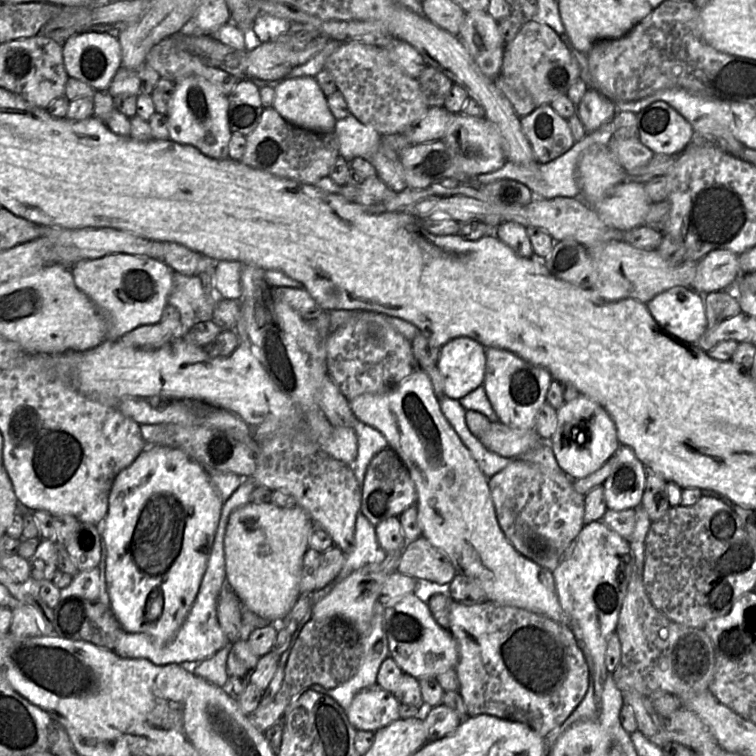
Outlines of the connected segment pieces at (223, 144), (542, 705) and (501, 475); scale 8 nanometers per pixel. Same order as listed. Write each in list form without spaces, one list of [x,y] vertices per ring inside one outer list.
[[[188,76],[176,81],[167,109],[169,139],[191,145],[213,159],[227,159],[232,136],[228,122],[228,96],[207,80]]]
[[[451,598],[448,631],[458,648],[459,660],[454,670],[468,717],[485,714],[520,722],[545,737],[570,716],[588,690],[588,665],[569,624],[514,606],[491,601],[463,604]]]
[[[515,460],[507,465],[504,469],[497,472],[488,479],[488,485],[490,489],[491,499],[493,502],[496,518],[498,524],[503,531],[506,538],[511,542],[514,548],[522,554],[524,557],[532,560],[541,567],[553,572],[559,565],[562,558],[565,556],[567,550],[577,538],[579,533],[584,527],[583,517],[584,517],[584,496],[579,494],[573,487],[573,480],[568,477],[564,472],[556,473],[540,465],[530,463],[524,460]]]

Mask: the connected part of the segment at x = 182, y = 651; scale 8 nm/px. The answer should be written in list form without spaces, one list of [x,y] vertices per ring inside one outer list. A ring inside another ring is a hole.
[[[251,477],[243,478],[240,486],[223,503],[218,527],[212,544],[211,553],[203,574],[201,584],[195,601],[181,627],[171,640],[165,643],[157,643],[149,635],[144,633],[129,633],[123,631],[117,641],[114,652],[122,658],[143,658],[155,665],[170,663],[182,664],[184,662],[201,662],[213,656],[229,643],[222,631],[217,617],[217,598],[221,587],[226,582],[224,537],[230,514],[237,508],[250,502],[250,494],[256,484]]]

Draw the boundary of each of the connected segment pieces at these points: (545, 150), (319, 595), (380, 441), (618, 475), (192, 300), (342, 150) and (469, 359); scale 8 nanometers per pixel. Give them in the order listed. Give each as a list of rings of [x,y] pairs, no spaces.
[[[550,105],[536,107],[530,114],[520,118],[521,129],[531,145],[536,164],[549,163],[566,153],[575,143],[568,121]]]
[[[359,512],[356,517],[354,546],[352,550],[345,555],[344,564],[338,575],[324,587],[310,594],[311,605],[298,624],[292,638],[296,636],[299,637],[303,626],[312,618],[314,605],[327,595],[336,584],[366,564],[383,562],[386,556],[387,553],[381,548],[377,541],[375,525],[370,523],[369,520]]]
[[[356,421],[353,429],[358,440],[358,452],[350,466],[361,488],[369,463],[376,454],[388,447],[388,442],[381,432],[360,421]]]
[[[620,445],[610,475],[602,484],[607,509],[620,511],[641,505],[647,469],[633,450]]]
[[[174,273],[172,290],[168,297],[167,304],[173,305],[180,315],[179,327],[175,330],[175,338],[184,336],[193,326],[199,323],[211,321],[215,305],[219,299],[214,289],[211,293],[204,288],[198,275],[187,276]]]
[[[351,114],[344,119],[340,119],[336,121],[334,134],[336,135],[337,142],[338,142],[339,157],[342,157],[347,162],[350,162],[356,157],[363,158],[370,162],[374,153],[381,146],[382,135],[372,126],[364,125],[360,123]]]
[[[458,337],[440,347],[438,370],[443,379],[444,395],[459,400],[483,385],[486,369],[486,348],[468,337]]]

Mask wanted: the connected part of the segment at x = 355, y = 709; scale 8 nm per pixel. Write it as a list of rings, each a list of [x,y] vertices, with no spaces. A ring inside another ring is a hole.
[[[375,684],[359,691],[345,711],[356,730],[376,732],[401,718],[399,706],[394,694]]]

